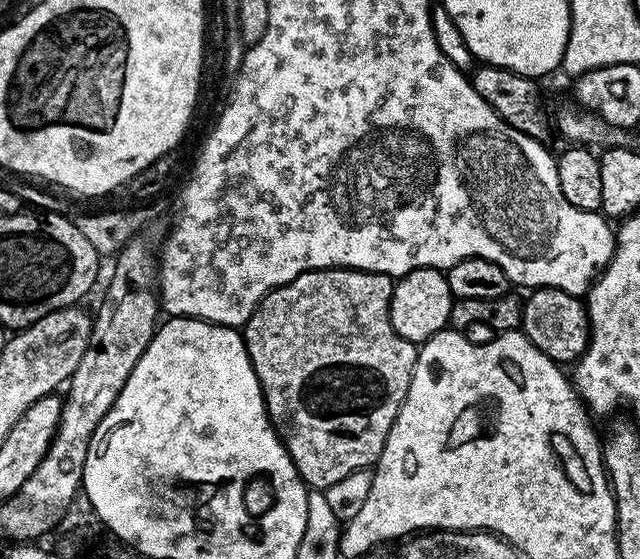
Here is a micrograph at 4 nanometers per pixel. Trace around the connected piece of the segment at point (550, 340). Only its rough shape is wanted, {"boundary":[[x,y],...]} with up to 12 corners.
{"boundary":[[561,289],[523,298],[522,331],[557,363],[588,346],[588,311]]}

